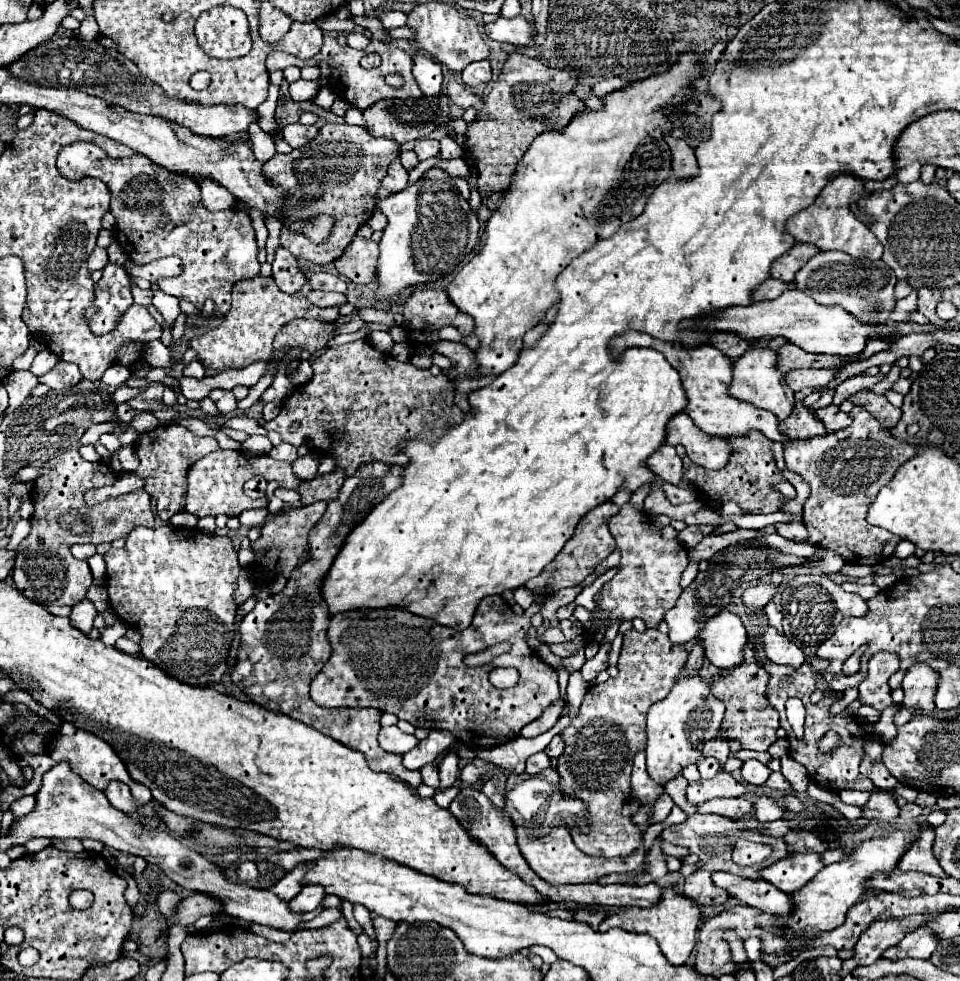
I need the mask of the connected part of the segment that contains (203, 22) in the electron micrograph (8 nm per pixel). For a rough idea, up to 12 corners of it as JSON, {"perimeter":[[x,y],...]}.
{"perimeter":[[213,7],[195,23],[199,47],[215,59],[251,51],[241,9]]}

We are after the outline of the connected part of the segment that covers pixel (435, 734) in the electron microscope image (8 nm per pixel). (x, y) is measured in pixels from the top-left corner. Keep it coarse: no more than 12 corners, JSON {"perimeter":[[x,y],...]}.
{"perimeter":[[441,729],[429,733],[415,749],[403,755],[411,771],[433,763],[455,733]]}

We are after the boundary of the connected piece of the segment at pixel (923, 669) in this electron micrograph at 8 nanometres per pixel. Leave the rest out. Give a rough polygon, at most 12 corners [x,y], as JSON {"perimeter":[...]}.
{"perimeter":[[925,661],[909,667],[903,679],[903,707],[935,709],[939,673]]}

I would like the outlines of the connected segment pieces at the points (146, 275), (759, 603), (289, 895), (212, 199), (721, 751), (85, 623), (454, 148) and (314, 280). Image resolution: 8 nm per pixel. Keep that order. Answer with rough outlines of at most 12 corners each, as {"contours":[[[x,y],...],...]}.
{"contours":[[[177,257],[135,265],[125,261],[125,271],[133,277],[157,279],[177,273]],[[759,583],[745,589],[749,613],[763,609],[781,585]],[[299,863],[271,887],[281,899],[291,899],[303,889],[303,873],[311,863]],[[210,179],[199,181],[201,203],[219,211],[235,207],[235,197]],[[707,741],[703,757],[715,757],[725,763],[729,757],[727,741]],[[83,599],[73,605],[69,621],[89,635],[97,615],[95,605]],[[453,137],[441,139],[443,159],[463,157],[463,149]],[[309,273],[313,289],[347,293],[347,283],[331,273]]]}

